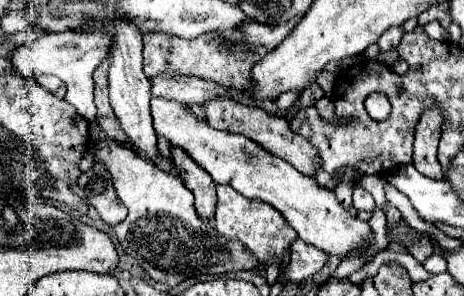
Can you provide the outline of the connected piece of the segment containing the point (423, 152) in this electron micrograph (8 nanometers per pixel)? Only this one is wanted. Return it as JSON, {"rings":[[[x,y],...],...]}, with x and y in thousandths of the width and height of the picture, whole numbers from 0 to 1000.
{"rings":[[[922,368],[897,422],[897,470],[892,470],[892,564],[931,605],[953,605],[953,564],[940,537],[944,476],[948,476],[948,368]]]}

